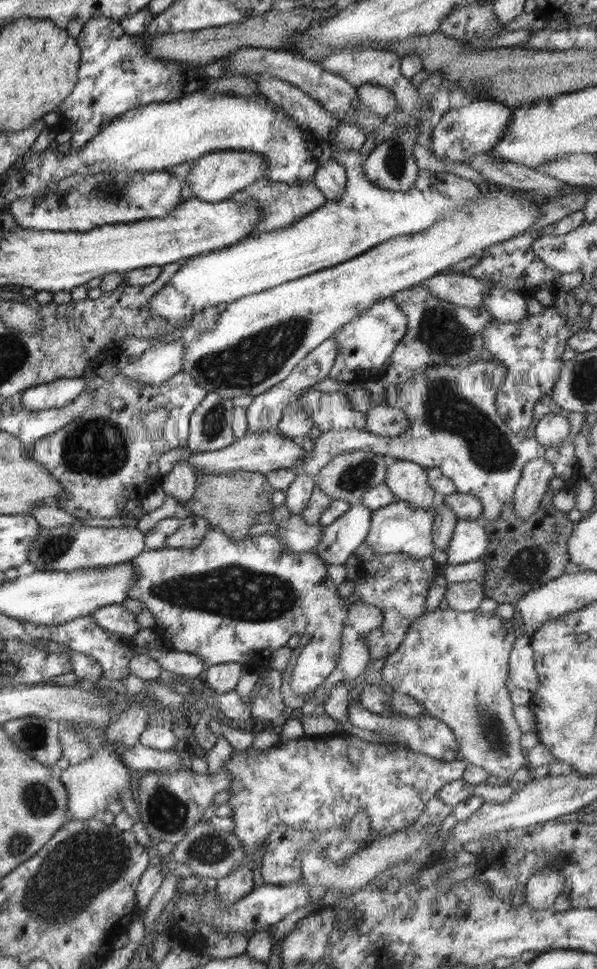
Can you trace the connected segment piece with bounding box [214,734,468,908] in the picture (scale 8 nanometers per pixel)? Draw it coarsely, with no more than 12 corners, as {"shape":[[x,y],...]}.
{"shape":[[350,734],[249,747],[224,764],[248,862],[219,907],[254,888],[279,826],[309,836],[362,810],[412,826],[468,763]]}

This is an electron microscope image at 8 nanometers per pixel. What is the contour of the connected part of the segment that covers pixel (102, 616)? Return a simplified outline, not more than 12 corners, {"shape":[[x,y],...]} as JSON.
{"shape":[[123,604],[90,614],[104,630],[133,640],[140,632],[135,615]]}

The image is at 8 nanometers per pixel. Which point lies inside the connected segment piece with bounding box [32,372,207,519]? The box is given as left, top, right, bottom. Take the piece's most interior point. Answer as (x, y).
(104, 458)

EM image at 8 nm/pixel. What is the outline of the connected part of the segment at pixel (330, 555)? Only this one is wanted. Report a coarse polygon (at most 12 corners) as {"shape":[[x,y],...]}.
{"shape":[[351,503],[323,528],[325,564],[346,564],[365,542],[373,510]]}

